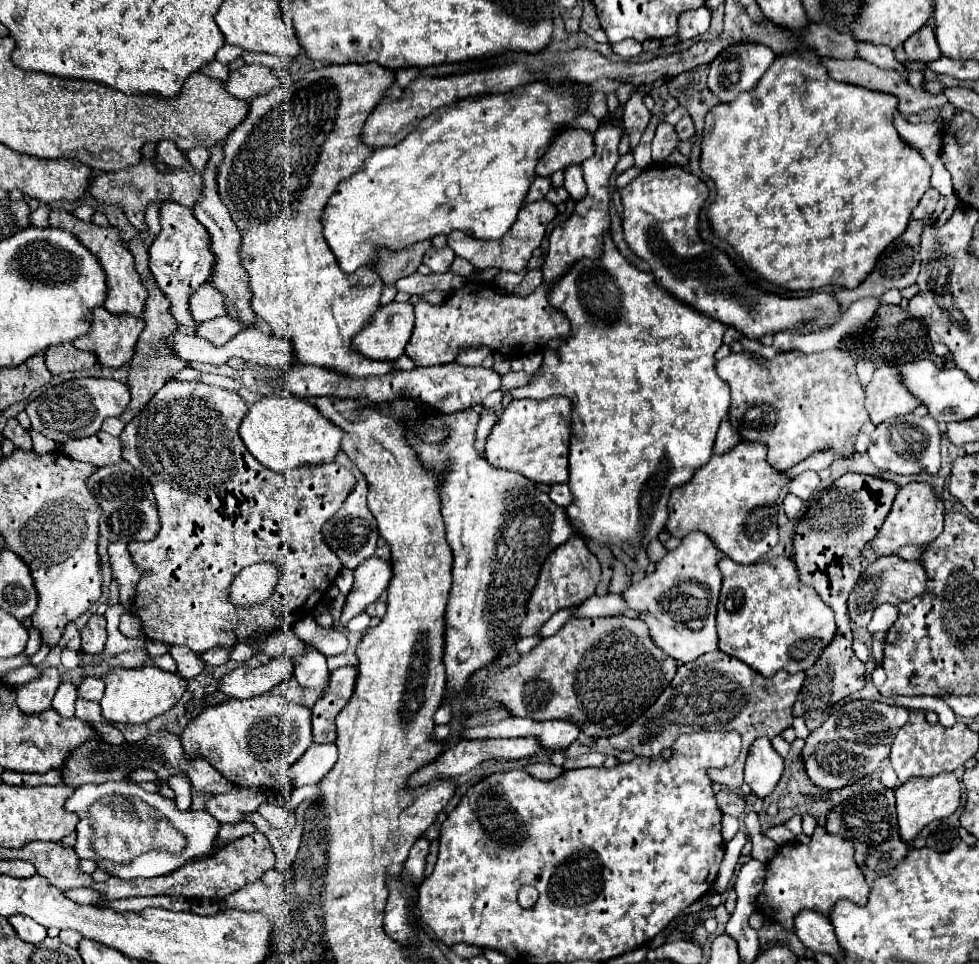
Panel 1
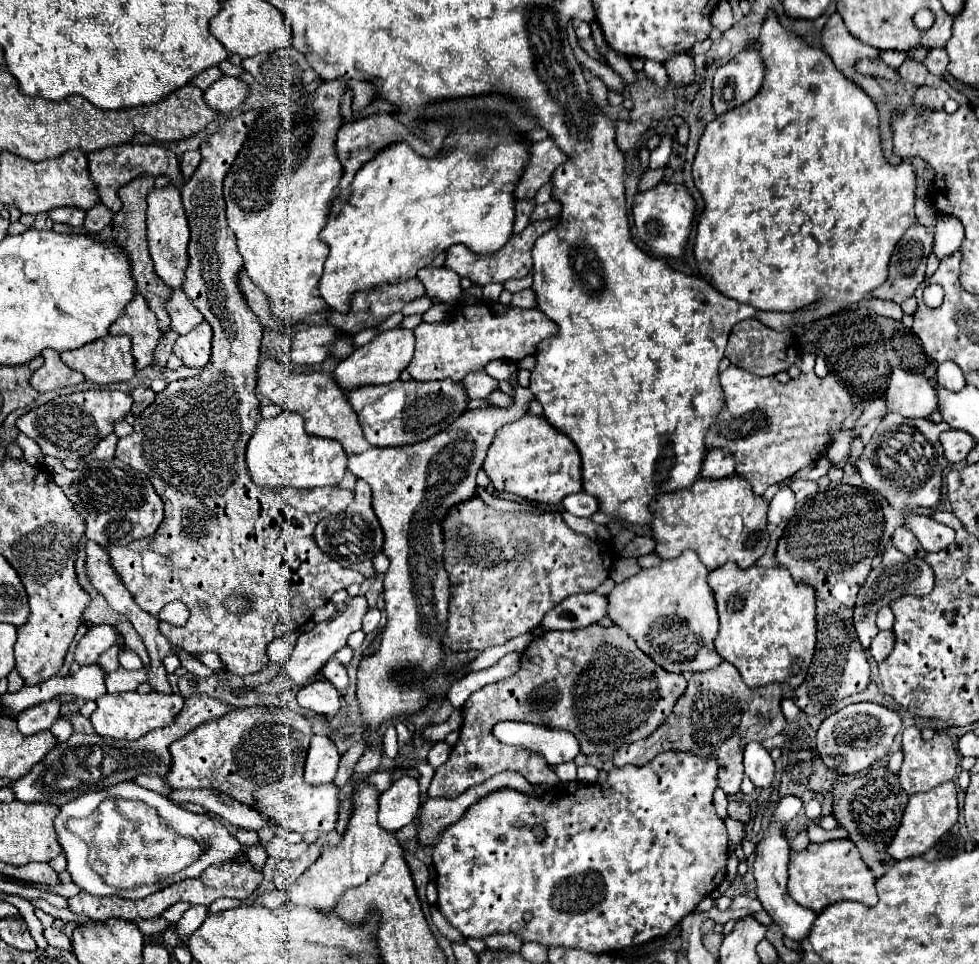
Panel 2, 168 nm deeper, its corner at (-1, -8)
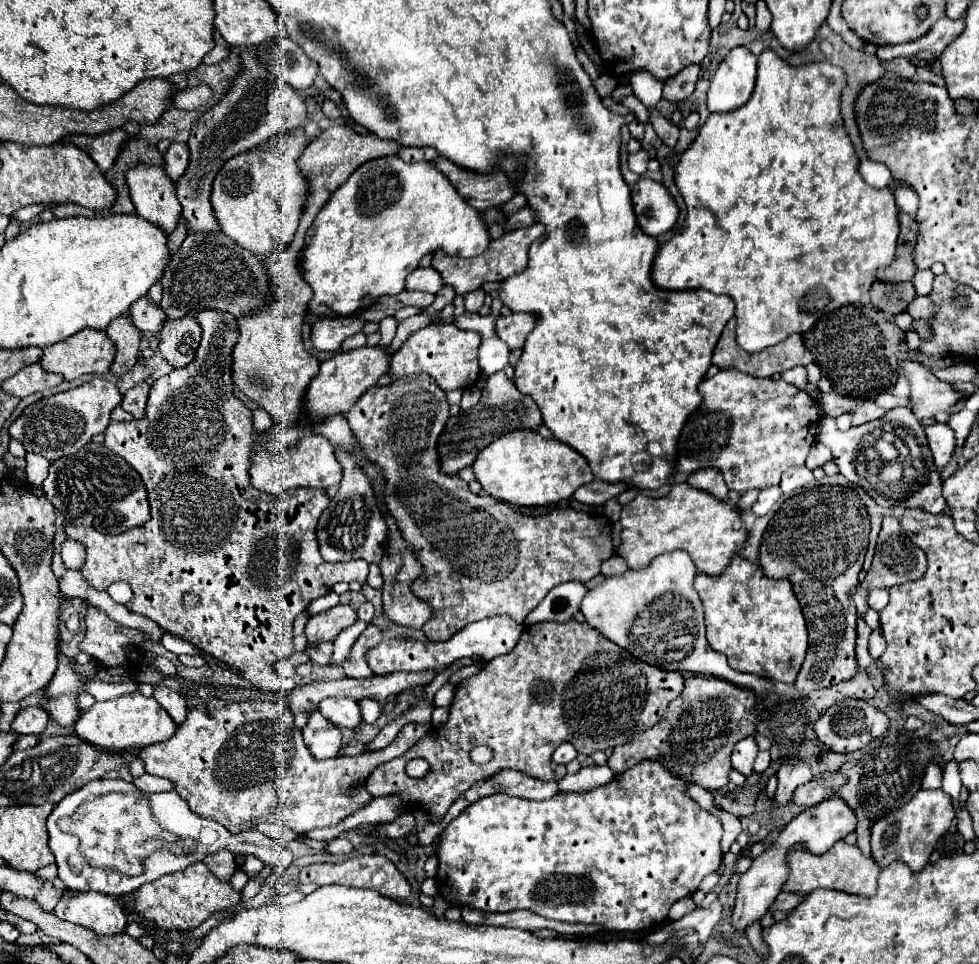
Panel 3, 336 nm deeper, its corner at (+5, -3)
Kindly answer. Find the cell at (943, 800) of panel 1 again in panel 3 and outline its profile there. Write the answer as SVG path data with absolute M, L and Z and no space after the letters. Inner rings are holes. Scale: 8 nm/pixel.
M941 789L935 791L917 791L909 803L905 803L893 815L881 817L871 829L871 857L879 863L879 867L887 867L893 861L907 863L913 871L921 871L937 845L937 841L947 833L951 821L955 817L951 797Z

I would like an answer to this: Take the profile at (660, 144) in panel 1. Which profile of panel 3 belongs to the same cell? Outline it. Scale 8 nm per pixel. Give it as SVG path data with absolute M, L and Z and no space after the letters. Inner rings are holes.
M639 149L639 151L635 151L635 153L629 155L629 169L633 173L643 175L647 171L647 163L649 163L649 155L643 149Z

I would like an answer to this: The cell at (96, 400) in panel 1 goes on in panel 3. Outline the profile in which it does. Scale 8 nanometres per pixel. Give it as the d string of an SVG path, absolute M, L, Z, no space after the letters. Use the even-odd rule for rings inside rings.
M95 377L83 383L77 389L69 389L51 397L43 397L37 403L29 405L9 427L9 435L23 443L27 453L43 455L45 459L61 459L67 455L75 455L83 445L91 441L93 435L103 433L105 425L111 421L111 411L121 403L119 389L103 379Z

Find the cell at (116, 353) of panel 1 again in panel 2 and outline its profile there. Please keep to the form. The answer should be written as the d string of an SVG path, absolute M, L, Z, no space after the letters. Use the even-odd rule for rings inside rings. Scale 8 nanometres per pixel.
M111 336L99 338L77 350L61 352L61 360L85 374L95 384L127 382L135 374L135 358L131 354L131 338Z

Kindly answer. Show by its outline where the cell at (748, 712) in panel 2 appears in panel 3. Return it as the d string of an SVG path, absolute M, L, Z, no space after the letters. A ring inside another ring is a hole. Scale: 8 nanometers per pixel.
M691 677L685 681L683 693L667 707L663 719L655 727L633 737L629 743L613 749L607 765L615 775L621 775L643 759L649 759L651 747L655 751L655 759L661 761L675 777L715 791L729 783L733 745L753 733L755 697L749 689L741 689L725 679Z

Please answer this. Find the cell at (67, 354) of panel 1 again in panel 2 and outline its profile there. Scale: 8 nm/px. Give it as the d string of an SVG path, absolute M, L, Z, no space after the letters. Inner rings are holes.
M43 350L43 358L45 358L45 364L31 376L31 386L35 390L49 392L55 388L81 384L85 380L85 376L81 372L77 372L77 370L73 370L61 362L59 352Z

